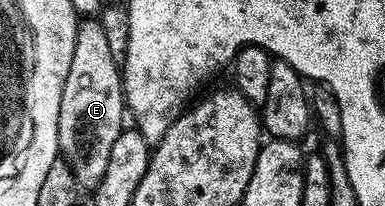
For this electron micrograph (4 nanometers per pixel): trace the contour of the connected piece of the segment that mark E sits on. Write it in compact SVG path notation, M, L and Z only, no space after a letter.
M83 19L78 25L76 50L72 50L72 66L68 66L68 78L64 78L64 94L60 94L59 116L60 156L72 170L79 189L93 190L98 187L100 178L104 178L104 170L108 168L108 154L112 152L116 138L124 131L122 116L124 120L126 115L126 102L122 95L122 69L120 62L112 58L101 19Z

